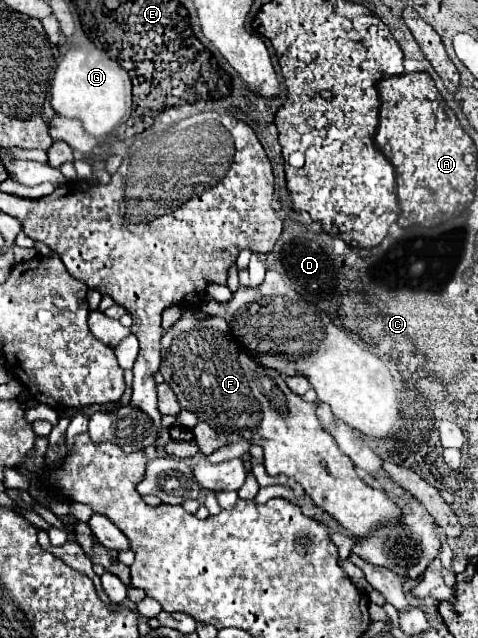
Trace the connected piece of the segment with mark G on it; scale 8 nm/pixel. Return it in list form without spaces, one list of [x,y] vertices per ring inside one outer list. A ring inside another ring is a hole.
[[[69,49],[57,65],[51,83],[51,107],[61,117],[79,119],[89,135],[105,139],[115,131],[115,127],[121,125],[131,109],[131,79],[127,71],[105,53]]]

